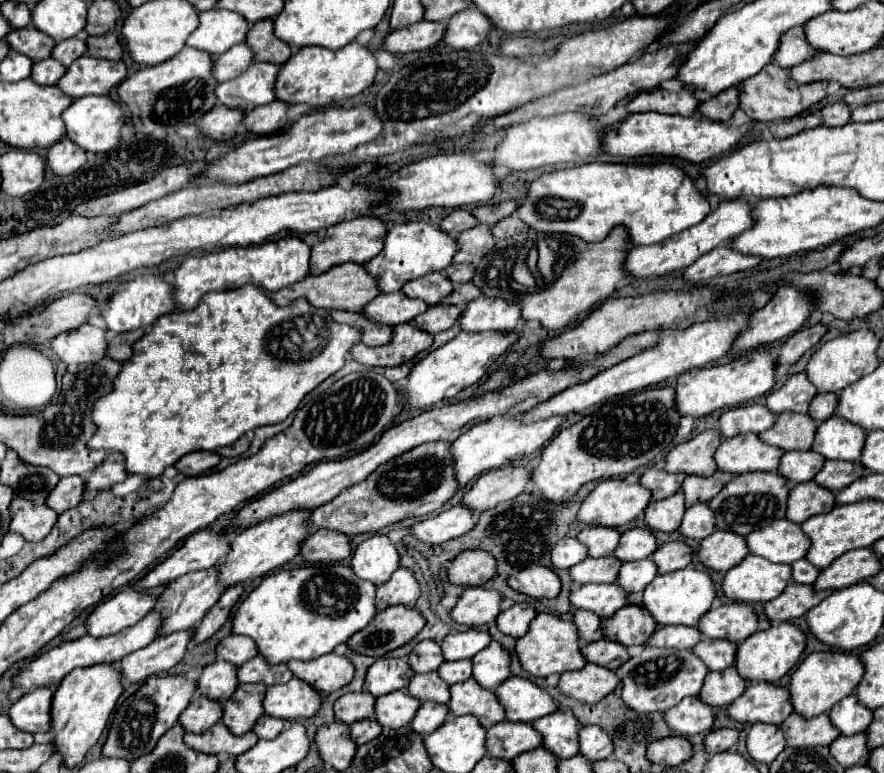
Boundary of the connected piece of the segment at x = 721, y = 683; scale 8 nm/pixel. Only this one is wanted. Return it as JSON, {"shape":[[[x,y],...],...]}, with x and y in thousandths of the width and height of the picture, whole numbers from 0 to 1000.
{"shape":[[[826,862],[817,869],[803,869],[792,895],[792,906],[803,913],[824,913],[844,893],[846,880],[835,875],[833,862]]]}

